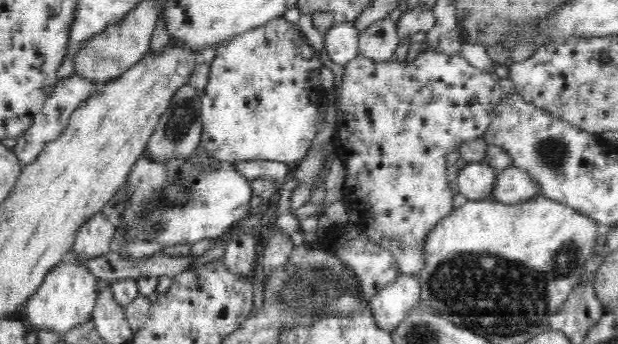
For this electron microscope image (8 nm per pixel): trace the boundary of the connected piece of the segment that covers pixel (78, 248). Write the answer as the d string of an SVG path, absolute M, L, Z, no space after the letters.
M101 212L90 217L75 235L73 255L80 258L93 258L110 251L111 238L114 237L116 224Z

